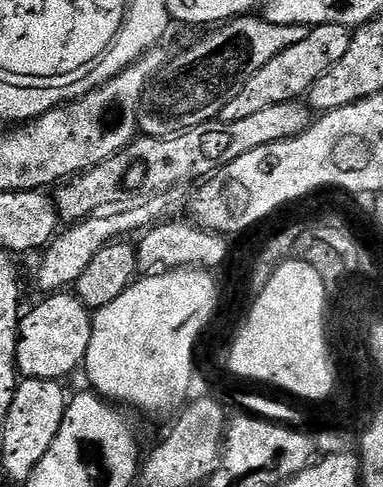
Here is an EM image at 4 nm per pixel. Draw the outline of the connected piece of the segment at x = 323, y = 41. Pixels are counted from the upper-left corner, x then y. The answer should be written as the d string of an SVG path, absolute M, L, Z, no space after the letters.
M317 26L310 29L302 42L297 46L289 46L289 50L281 50L273 62L265 62L245 86L236 94L229 106L221 110L219 119L225 122L237 122L240 118L250 118L268 106L289 102L296 98L306 97L311 87L322 78L328 70L335 68L341 58L345 58L345 50L349 50L352 33L345 26Z

